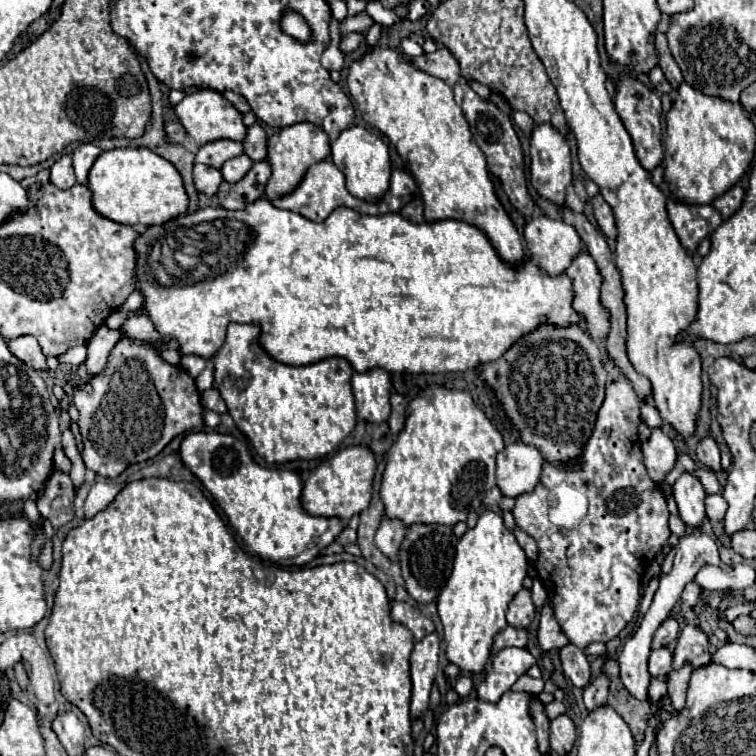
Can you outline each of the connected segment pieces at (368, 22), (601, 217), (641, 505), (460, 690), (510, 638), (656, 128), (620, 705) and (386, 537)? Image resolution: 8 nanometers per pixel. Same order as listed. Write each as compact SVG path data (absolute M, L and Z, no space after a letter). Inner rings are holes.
M360 12L356 16L346 16L342 22L340 22L340 34L350 34L350 32L362 32L362 34L368 34L370 26L374 24L374 20L366 14L366 12Z
M596 194L592 198L592 206L594 206L594 216L596 216L596 222L600 226L600 230L608 236L608 238L616 238L616 222L614 222L614 212L612 208L608 206L608 202Z
M618 378L606 388L606 398L598 410L592 434L584 444L582 452L564 468L558 468L552 462L544 460L540 482L532 492L518 496L516 506L512 508L516 524L526 534L530 534L538 544L536 570L548 592L548 602L554 610L554 616L562 632L578 648L586 648L592 642L608 642L628 626L628 622L634 618L640 604L642 574L646 572L646 566L656 558L656 554L666 546L670 538L670 528L668 528L670 512L666 506L666 498L660 486L650 480L642 464L638 426L640 426L640 402L636 398L636 392L630 380ZM562 482L570 486L584 484L588 486L588 490L594 490L596 494L596 498L590 500L588 514L580 520L578 528L558 528L550 522L548 494L552 492L552 488L560 486Z
M461 675L457 680L454 690L459 694L460 697L466 697L472 693L474 684L469 675Z
M506 626L504 630L500 630L496 636L494 636L494 642L492 642L492 650L490 654L498 654L500 650L504 648L524 648L528 642L528 632L526 630L518 630L518 628L512 628L512 626Z
M620 74L618 82L616 82L616 92L614 92L614 108L616 108L624 128L628 130L628 134L632 138L638 162L642 164L642 168L652 172L664 158L664 150L662 150L662 122L660 122L662 102L660 102L660 98L648 86L638 82L636 78Z
M612 658L606 660L602 670L610 676L608 704L626 720L626 724L632 728L636 744L640 745L648 725L650 702L648 700L647 702L642 702L628 695L628 690L624 688L624 684L620 680L620 672L618 672L618 662L616 660L612 660Z
M388 516L382 518L382 524L376 532L374 542L392 562L396 562L396 558L398 558L398 546L404 538L404 532L406 532L406 526L402 524L402 520L388 518Z

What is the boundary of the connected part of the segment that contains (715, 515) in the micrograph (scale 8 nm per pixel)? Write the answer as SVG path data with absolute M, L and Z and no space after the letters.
M712 494L712 496L706 496L706 516L710 520L724 520L724 514L726 514L726 500L722 498L722 494Z

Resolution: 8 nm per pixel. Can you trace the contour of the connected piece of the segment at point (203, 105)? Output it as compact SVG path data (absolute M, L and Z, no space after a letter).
M198 90L198 92L184 96L184 100L174 106L174 114L180 120L180 124L184 126L186 134L192 136L198 146L204 146L214 140L242 142L246 136L246 126L242 124L242 114L238 114L234 110L234 106L222 94L218 94L214 90Z

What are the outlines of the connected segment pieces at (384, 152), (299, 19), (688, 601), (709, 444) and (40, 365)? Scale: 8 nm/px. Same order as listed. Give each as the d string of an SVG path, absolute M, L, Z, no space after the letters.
M350 126L332 142L332 162L346 176L346 188L352 196L376 202L390 186L390 154L388 144L364 126Z
M286 10L282 12L282 22L280 28L288 34L294 36L294 40L302 40L302 44L306 44L312 39L310 26L306 24L304 16L298 16L298 12L294 10Z
M690 582L686 588L684 588L684 592L682 592L682 604L684 606L690 606L690 608L694 608L696 604L698 604L698 600L700 600L700 586L696 584L696 582Z
M706 436L706 438L702 438L702 440L698 442L698 446L696 446L696 456L698 456L698 460L700 460L704 466L708 466L710 470L714 470L714 472L720 470L720 450L718 450L718 446L716 446L716 442L714 442L712 436Z
M18 336L14 340L8 340L8 348L18 360L32 366L34 370L40 370L40 372L46 370L44 354L42 354L40 344L38 344L38 340L34 336Z

